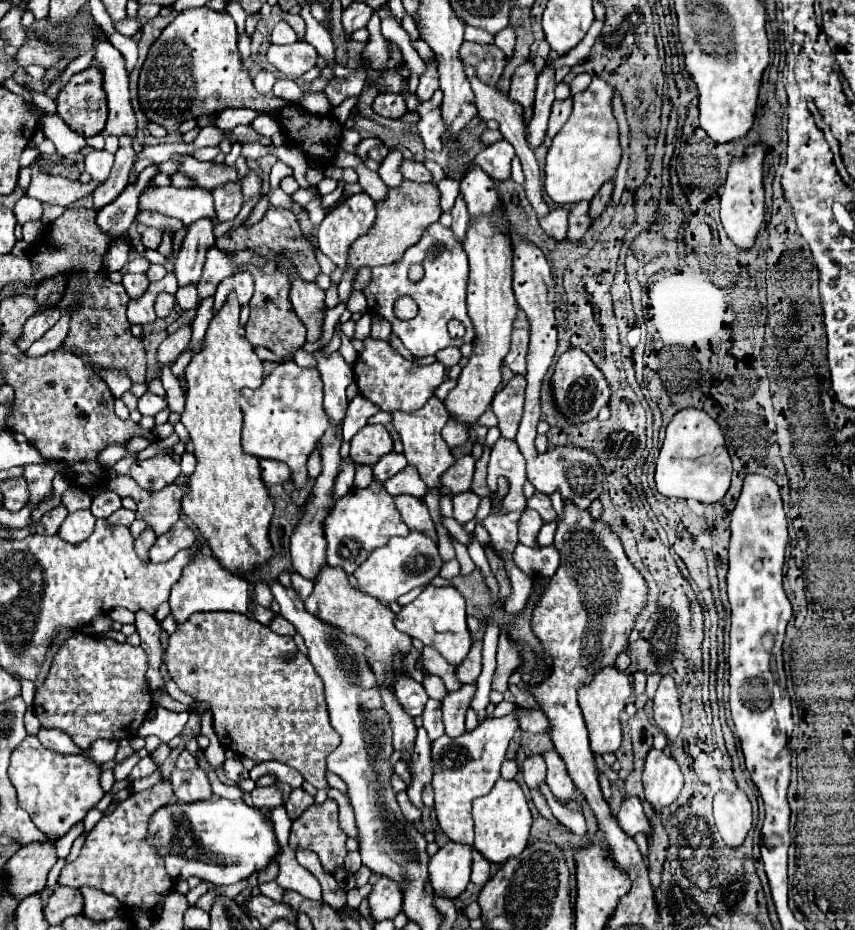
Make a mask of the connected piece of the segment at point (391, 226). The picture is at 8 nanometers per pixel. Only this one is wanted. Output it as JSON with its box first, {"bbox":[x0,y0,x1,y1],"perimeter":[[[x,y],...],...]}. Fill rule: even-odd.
{"bbox":[347,180,441,272],"perimeter":[[[403,180],[401,186],[389,188],[387,198],[381,202],[375,202],[377,218],[371,230],[363,236],[359,236],[351,248],[347,258],[347,268],[359,272],[359,268],[375,268],[381,264],[391,264],[407,246],[413,246],[419,240],[419,234],[427,228],[427,224],[433,224],[441,216],[439,208],[439,190],[435,184],[415,184],[411,180]]]}

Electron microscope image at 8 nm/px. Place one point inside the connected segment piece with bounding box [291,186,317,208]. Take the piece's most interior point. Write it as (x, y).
(303, 196)

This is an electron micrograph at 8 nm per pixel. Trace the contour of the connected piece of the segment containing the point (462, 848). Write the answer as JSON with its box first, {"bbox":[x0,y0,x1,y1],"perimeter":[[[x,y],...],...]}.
{"bbox":[429,840,473,898],"perimeter":[[[449,840],[429,860],[429,878],[433,890],[447,898],[457,898],[469,884],[473,846]]]}

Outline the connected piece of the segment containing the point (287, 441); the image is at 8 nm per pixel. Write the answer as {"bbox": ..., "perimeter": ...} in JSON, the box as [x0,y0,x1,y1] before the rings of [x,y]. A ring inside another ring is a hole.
{"bbox":[241,362,331,488],"perimeter":[[[281,362],[257,390],[243,388],[243,430],[241,444],[247,454],[257,458],[271,458],[285,462],[291,470],[291,482],[297,488],[305,488],[307,456],[315,442],[325,434],[331,420],[323,408],[323,384],[315,368],[301,368],[295,362]]]}

